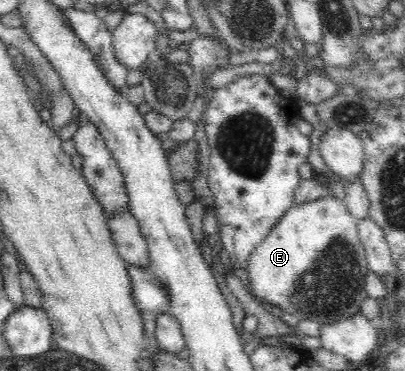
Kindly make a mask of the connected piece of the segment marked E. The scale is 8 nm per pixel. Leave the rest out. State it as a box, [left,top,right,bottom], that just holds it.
[246,194,369,325]

